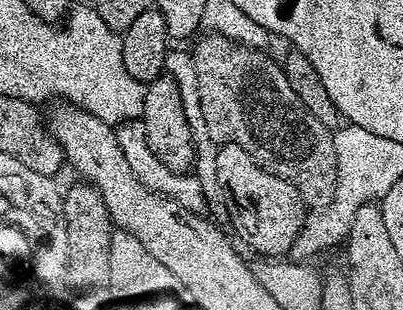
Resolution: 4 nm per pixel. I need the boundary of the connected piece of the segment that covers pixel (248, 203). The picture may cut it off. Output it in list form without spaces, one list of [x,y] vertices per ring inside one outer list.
[[[225,143],[216,155],[216,183],[224,194],[224,207],[232,227],[244,238],[244,243],[260,257],[287,256],[294,237],[304,224],[304,198],[282,177],[270,173],[254,162],[250,153],[233,143]]]

